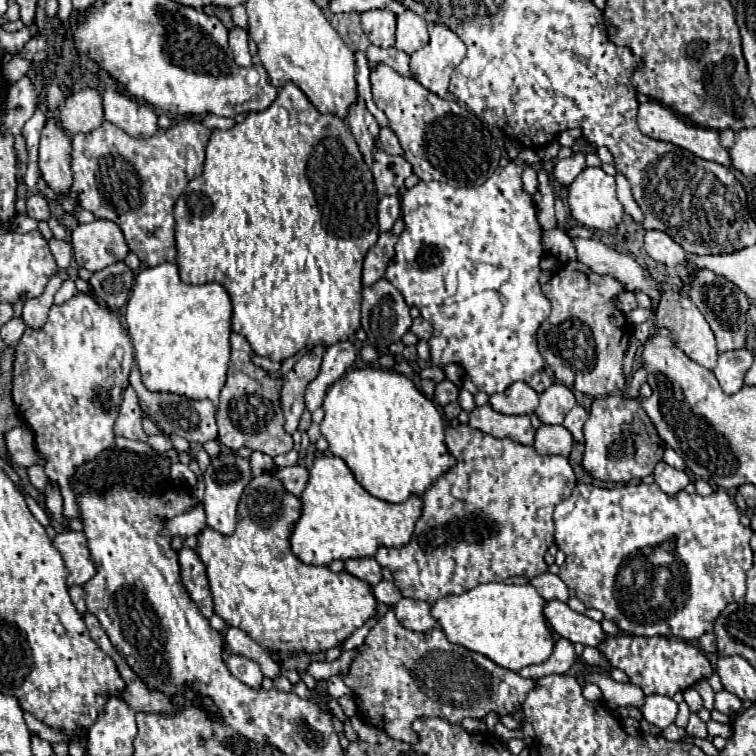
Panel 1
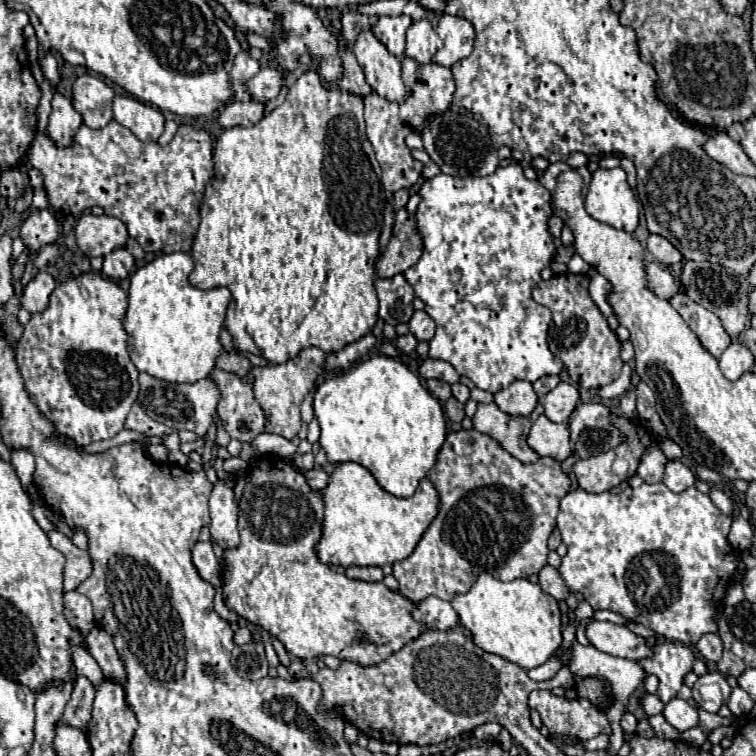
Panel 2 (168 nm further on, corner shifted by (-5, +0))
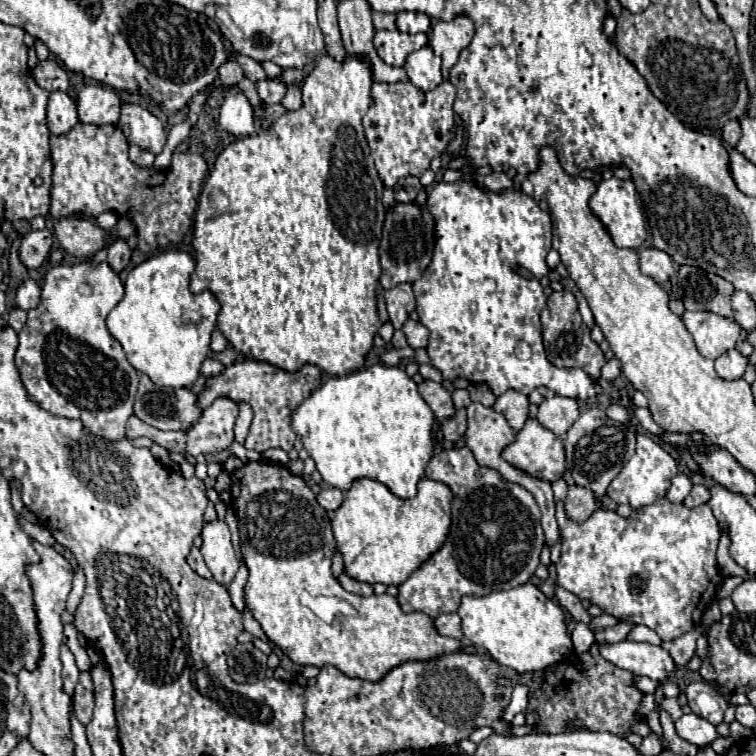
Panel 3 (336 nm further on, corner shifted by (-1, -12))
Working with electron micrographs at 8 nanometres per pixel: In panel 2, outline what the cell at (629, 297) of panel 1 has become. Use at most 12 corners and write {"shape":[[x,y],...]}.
{"shape":[[589,268],[589,294],[601,314],[613,314],[607,302],[611,284],[595,268]]}

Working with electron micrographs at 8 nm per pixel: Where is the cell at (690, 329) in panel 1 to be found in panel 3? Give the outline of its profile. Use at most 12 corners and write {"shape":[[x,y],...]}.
{"shape":[[685,312],[681,320],[697,350],[711,360],[733,350],[735,320],[713,312]]}

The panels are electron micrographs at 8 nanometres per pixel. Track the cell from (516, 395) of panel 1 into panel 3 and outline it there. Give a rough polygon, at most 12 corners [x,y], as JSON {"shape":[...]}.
{"shape":[[507,390],[493,410],[503,414],[519,432],[527,420],[525,394]]}

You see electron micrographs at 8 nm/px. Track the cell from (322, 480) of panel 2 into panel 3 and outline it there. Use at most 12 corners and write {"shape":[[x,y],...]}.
{"shape":[[325,488],[317,494],[317,502],[325,510],[337,510],[343,502],[339,488]]}

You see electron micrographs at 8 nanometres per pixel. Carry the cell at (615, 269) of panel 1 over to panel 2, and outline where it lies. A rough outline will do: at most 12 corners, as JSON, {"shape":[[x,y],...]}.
{"shape":[[647,262],[649,286],[669,300],[679,286],[657,262]]}

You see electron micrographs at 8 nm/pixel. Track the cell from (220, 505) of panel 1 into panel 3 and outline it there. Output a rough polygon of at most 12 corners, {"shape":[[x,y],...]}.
{"shape":[[205,524],[201,552],[213,580],[229,586],[239,570],[227,524]]}

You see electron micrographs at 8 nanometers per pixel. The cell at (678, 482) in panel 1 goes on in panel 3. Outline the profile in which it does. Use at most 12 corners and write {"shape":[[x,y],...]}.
{"shape":[[685,474],[671,480],[667,498],[681,504],[691,492],[691,480]]}

